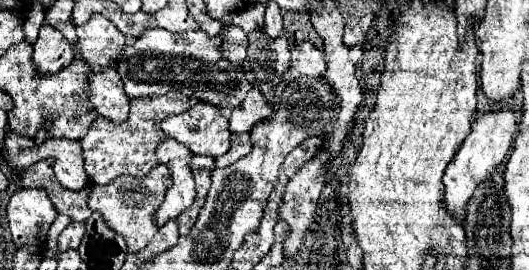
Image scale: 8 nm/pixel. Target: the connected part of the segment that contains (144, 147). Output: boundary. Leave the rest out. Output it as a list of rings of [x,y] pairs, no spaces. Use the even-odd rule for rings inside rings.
[[[163,94],[163,96],[141,96],[131,100],[131,110],[129,118],[123,124],[113,124],[107,118],[97,118],[89,132],[79,140],[83,148],[83,158],[85,158],[85,172],[91,182],[95,184],[109,184],[117,176],[131,174],[131,176],[145,176],[155,162],[155,146],[165,140],[165,134],[161,132],[161,120],[187,112],[191,108],[191,100],[183,94]]]

